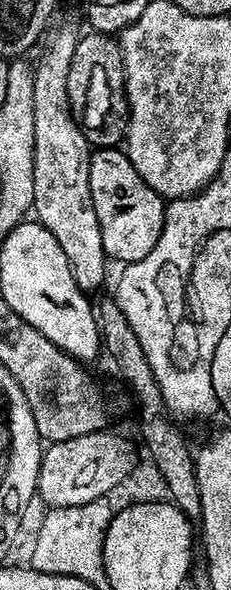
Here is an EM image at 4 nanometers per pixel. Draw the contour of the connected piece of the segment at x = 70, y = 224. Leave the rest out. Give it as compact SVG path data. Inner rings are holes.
M70 23L52 31L45 36L46 48L34 67L32 211L37 222L42 223L44 229L56 237L60 249L64 249L64 257L68 257L76 285L82 292L92 293L106 279L108 256L100 237L100 221L96 221L96 205L92 205L92 185L88 185L92 148L68 105L68 68L72 65L72 53L76 53L80 31Z

